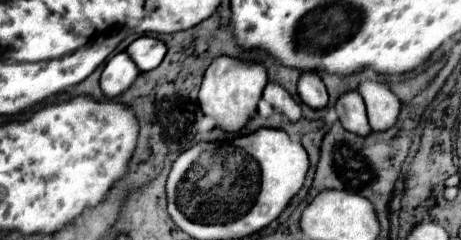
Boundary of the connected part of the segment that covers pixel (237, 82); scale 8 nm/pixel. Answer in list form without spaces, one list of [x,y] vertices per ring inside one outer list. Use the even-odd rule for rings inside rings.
[[[218,56],[204,74],[198,100],[204,114],[210,114],[216,120],[218,128],[226,132],[238,132],[240,128],[246,126],[250,114],[256,112],[258,100],[266,84],[268,84],[268,74],[260,62],[238,60],[232,56]]]

